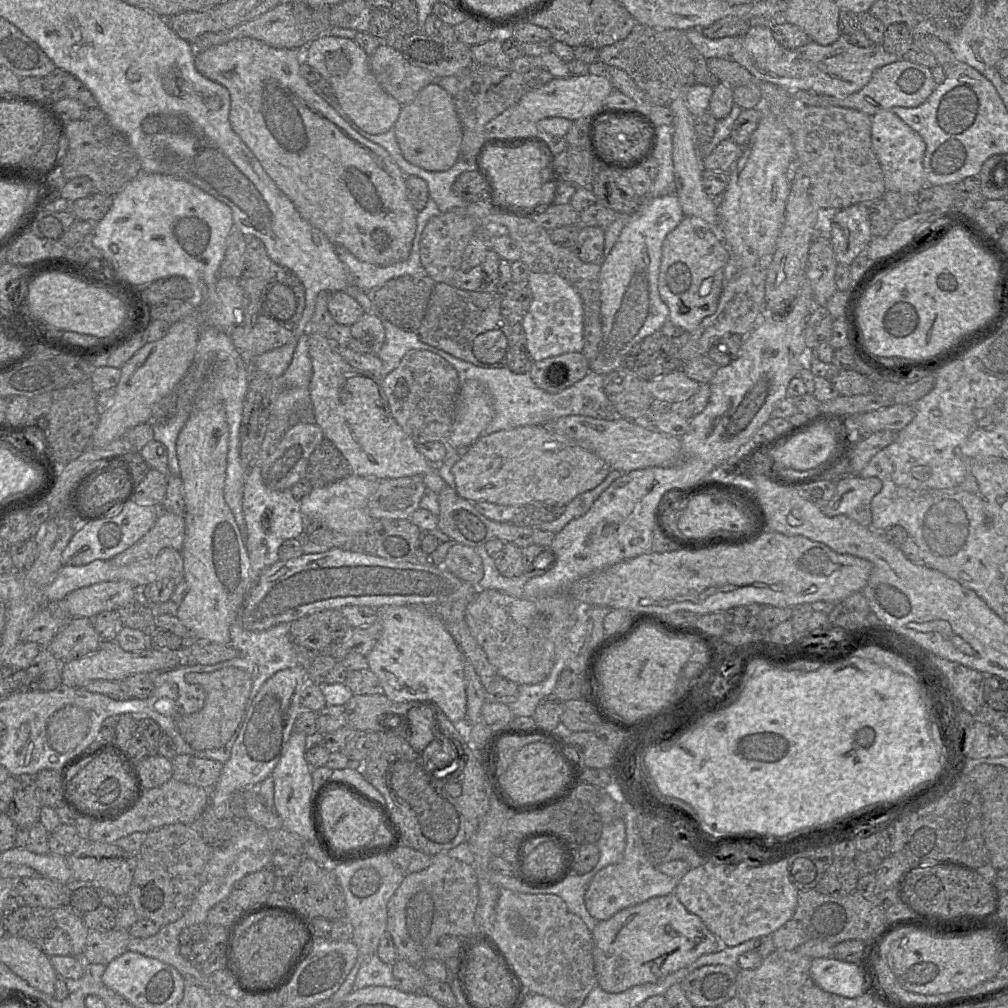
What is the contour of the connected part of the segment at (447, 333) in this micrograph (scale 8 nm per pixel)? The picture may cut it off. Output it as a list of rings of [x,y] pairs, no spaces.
[[[435,282],[417,334],[423,343],[476,366],[483,368],[506,366],[507,353],[512,346],[513,324],[501,314],[501,300],[502,294],[496,292],[467,291],[455,288],[447,283]]]

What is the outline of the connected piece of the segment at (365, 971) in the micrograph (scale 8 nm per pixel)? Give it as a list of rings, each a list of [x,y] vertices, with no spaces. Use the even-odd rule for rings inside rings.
[[[378,955],[365,956],[356,975],[353,990],[369,986],[396,987],[392,965],[384,963]]]

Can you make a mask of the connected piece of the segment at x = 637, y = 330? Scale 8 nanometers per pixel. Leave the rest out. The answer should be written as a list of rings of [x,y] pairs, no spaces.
[[[676,194],[656,198],[642,199],[640,210],[634,215],[618,215],[636,217],[622,230],[610,253],[601,263],[600,297],[602,339],[597,356],[589,361],[590,371],[603,376],[623,366],[627,353],[643,338],[660,330],[669,318],[669,308],[662,300],[658,290],[663,243],[667,235],[674,230],[685,217]]]

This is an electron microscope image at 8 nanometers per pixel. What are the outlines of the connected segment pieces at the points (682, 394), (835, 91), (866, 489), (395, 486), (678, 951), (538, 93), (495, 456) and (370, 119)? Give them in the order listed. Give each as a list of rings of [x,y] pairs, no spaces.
[[[682,369],[647,381],[647,388],[654,399],[668,404],[677,404],[691,398],[700,383],[689,378]]]
[[[760,17],[744,19],[748,19],[750,27],[742,35],[711,39],[704,36],[701,29],[691,28],[685,32],[688,39],[705,59],[721,58],[735,61],[747,69],[757,80],[775,84],[787,90],[789,94],[796,94],[797,91],[813,91],[819,95],[845,98],[865,87],[876,69],[902,58],[888,53],[881,44],[873,44],[869,47],[855,46],[848,41],[849,35],[845,34],[841,34],[835,42],[829,45],[820,45],[810,40],[807,44],[798,48],[787,49],[776,41],[771,30],[772,25],[774,25],[774,20],[782,19],[764,19]]]
[[[851,475],[836,481],[836,493],[823,507],[829,517],[845,515],[863,526],[871,526],[871,501],[882,489],[877,477]]]
[[[422,475],[379,480],[368,502],[373,520],[409,519],[426,491]]]
[[[674,892],[650,898],[617,912],[607,920],[598,921],[591,933],[597,985],[609,993],[621,993],[637,985],[656,983],[690,965],[700,956],[718,951],[722,946],[701,918],[689,912]]]
[[[590,73],[569,75],[564,78],[553,78],[549,83],[537,89],[528,89],[518,104],[536,123],[551,117],[561,117],[574,121],[579,118],[588,118],[597,109],[605,106],[605,100],[613,90],[612,83],[605,77]]]
[[[526,425],[484,435],[460,455],[451,471],[457,494],[471,502],[485,501],[505,506],[548,504],[566,506],[577,496],[597,487],[612,469],[594,452],[545,425]]]
[[[321,35],[301,52],[303,61],[332,84],[341,108],[361,130],[378,135],[394,127],[403,106],[380,86],[370,69],[370,56],[355,40]]]

